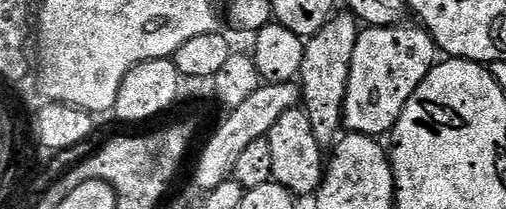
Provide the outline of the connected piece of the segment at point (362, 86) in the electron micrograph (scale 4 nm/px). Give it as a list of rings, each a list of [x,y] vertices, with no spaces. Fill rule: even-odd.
[[[410,24],[366,27],[359,32],[342,112],[349,132],[377,138],[381,138],[382,133],[389,134],[416,87],[420,87],[428,71],[439,60],[440,50],[434,44],[434,38],[425,28]]]

